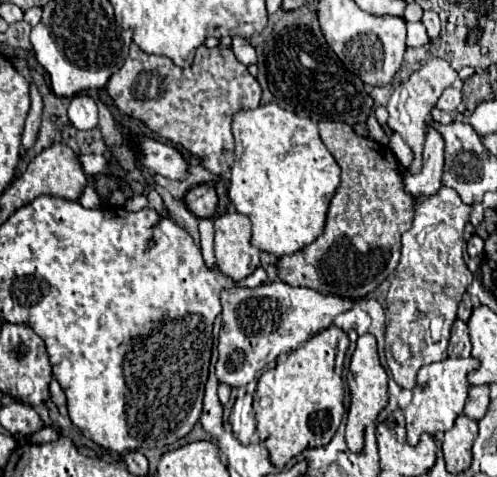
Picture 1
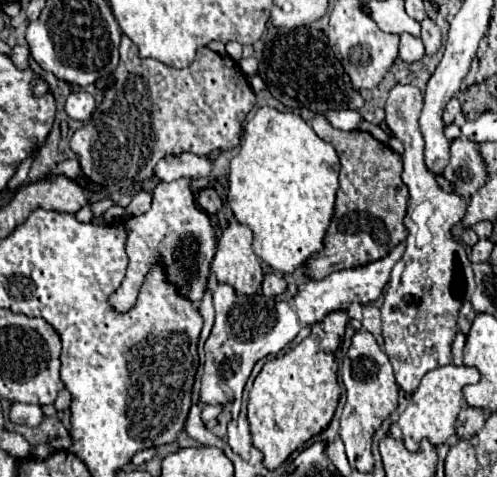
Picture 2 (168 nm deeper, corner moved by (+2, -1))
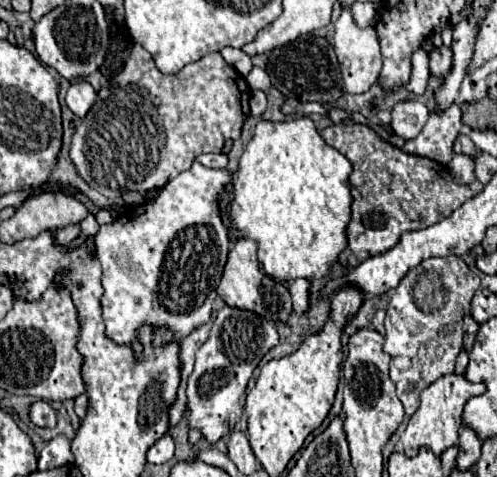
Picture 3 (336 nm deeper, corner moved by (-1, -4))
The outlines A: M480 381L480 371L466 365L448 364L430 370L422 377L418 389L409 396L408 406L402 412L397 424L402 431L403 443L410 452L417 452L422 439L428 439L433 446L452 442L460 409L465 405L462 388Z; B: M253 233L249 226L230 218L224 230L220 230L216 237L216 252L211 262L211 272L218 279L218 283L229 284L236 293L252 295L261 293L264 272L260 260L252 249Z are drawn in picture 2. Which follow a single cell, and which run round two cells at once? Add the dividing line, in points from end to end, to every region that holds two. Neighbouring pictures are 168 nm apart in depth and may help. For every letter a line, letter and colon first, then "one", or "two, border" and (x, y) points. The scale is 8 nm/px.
A: one
B: one

